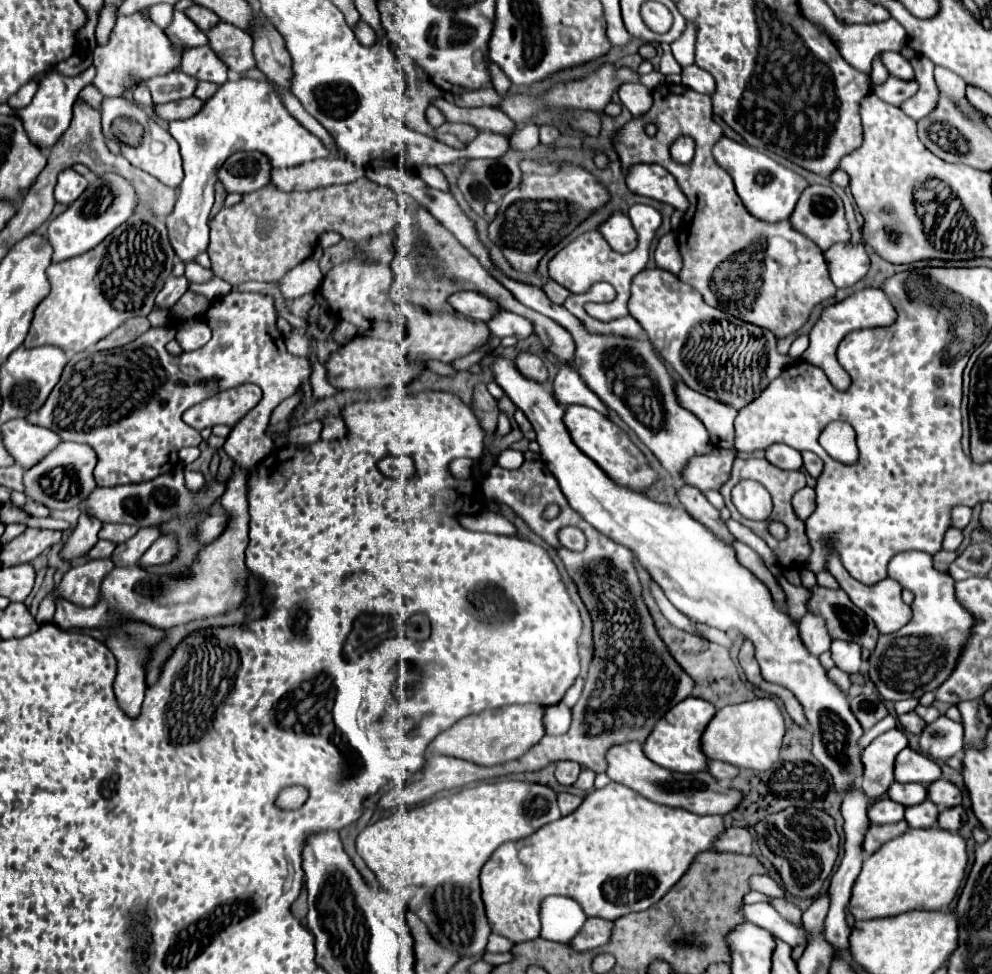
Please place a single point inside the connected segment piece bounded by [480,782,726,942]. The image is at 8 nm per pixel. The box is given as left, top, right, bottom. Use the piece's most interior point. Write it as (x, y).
(618, 853)

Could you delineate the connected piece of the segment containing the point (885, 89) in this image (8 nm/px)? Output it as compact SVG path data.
M889 75L886 82L880 86L874 86L872 81L870 81L870 84L876 96L897 107L899 107L903 101L912 97L919 88L915 79L903 81L892 75Z

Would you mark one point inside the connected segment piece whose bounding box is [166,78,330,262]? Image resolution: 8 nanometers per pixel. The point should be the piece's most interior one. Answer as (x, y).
(244, 114)

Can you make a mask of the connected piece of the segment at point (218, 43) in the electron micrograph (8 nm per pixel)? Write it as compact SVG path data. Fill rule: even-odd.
M220 22L208 30L206 36L214 54L238 76L256 66L256 60L252 56L252 36L244 30L230 26L228 22Z

